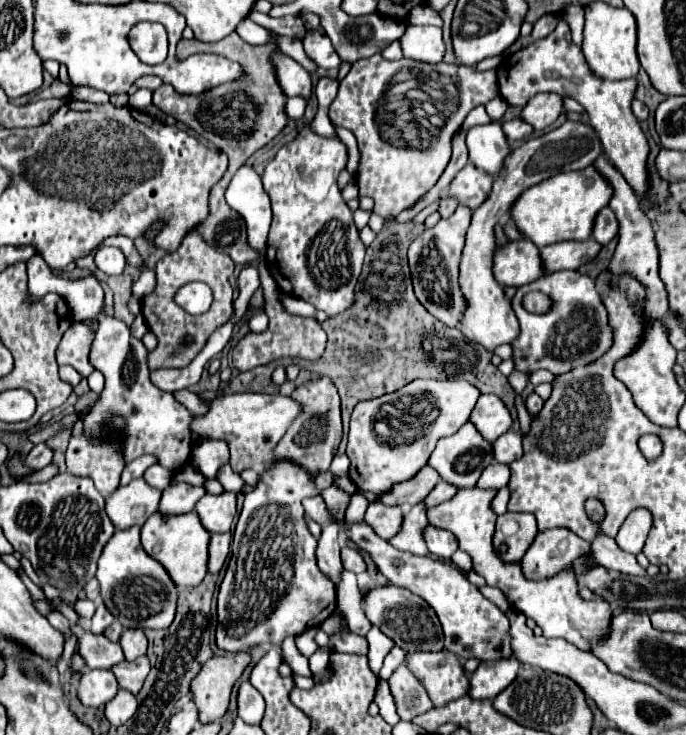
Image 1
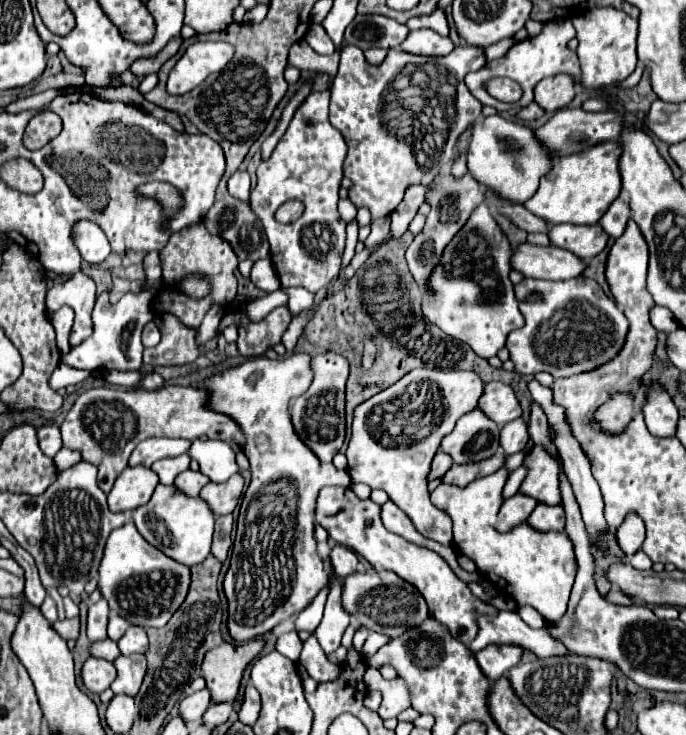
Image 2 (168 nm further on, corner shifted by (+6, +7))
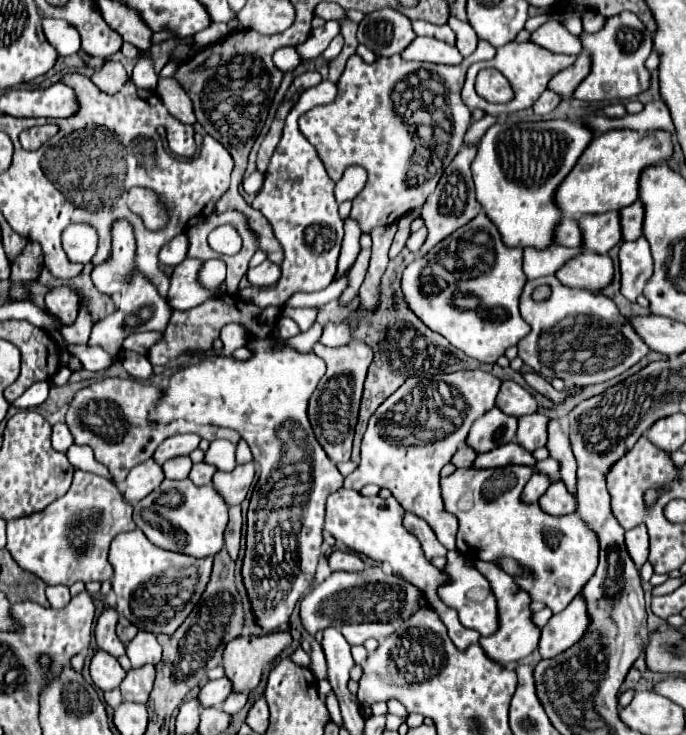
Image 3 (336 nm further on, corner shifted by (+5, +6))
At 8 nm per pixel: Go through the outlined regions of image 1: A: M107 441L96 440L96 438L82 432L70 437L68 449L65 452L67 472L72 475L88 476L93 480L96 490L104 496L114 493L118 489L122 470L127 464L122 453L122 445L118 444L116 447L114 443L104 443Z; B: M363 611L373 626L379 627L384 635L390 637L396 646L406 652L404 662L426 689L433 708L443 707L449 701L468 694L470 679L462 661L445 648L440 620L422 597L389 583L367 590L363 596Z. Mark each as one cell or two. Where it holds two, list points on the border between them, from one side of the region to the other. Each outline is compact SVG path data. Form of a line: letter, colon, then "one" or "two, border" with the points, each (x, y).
A: one
B: two, border (445, 648), (434, 651), (411, 650), (406, 652)

